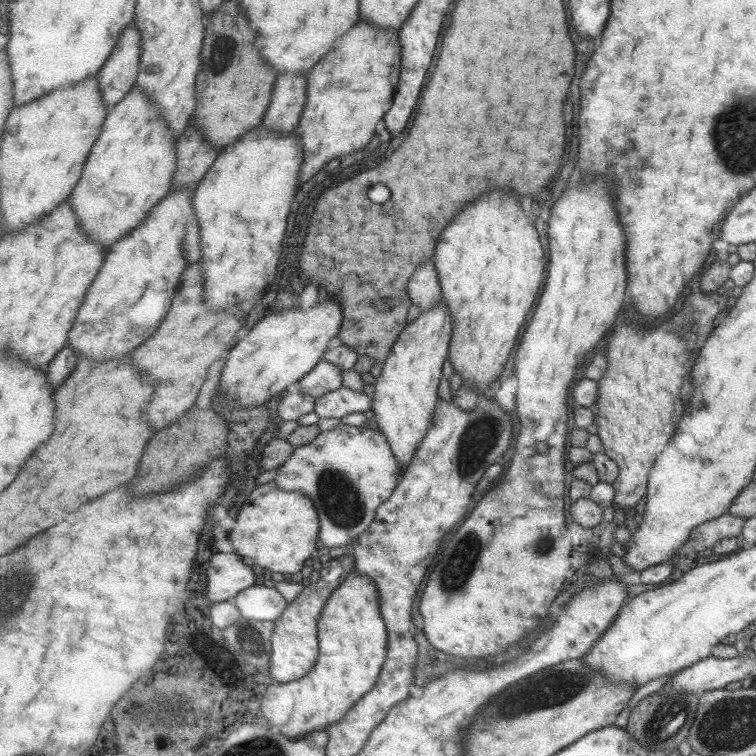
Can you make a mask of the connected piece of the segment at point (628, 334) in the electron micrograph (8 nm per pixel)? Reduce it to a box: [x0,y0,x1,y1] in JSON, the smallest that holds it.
[594,291,726,510]

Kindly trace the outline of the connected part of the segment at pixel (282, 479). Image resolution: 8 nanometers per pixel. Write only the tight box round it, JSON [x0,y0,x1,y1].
[274,423,403,548]

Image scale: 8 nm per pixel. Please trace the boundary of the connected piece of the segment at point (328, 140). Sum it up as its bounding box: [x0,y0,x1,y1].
[296,20,403,182]

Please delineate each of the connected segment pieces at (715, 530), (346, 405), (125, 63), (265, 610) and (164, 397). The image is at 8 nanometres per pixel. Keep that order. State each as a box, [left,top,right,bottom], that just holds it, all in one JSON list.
[[686,512,745,555],[314,387,373,418],[100,20,143,111],[233,585,289,621],[133,262,247,430]]

